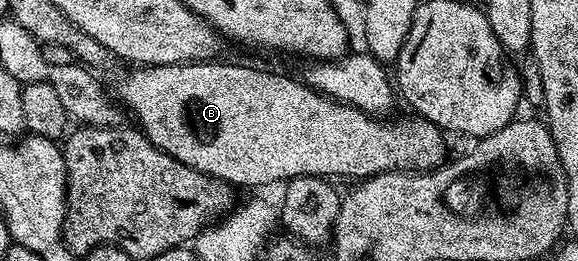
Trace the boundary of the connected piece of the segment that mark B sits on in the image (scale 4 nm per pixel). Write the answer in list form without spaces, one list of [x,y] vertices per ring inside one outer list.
[[[190,62],[188,64],[154,64],[152,66],[137,66],[121,80],[117,92],[121,95],[120,103],[124,105],[133,116],[136,127],[145,133],[145,136],[159,150],[171,154],[179,162],[199,170],[203,174],[212,176],[214,180],[223,180],[230,186],[242,184],[245,188],[257,188],[260,184],[277,184],[294,180],[296,176],[324,176],[326,178],[337,178],[333,176],[357,176],[353,178],[364,178],[366,176],[378,176],[384,172],[431,172],[434,168],[440,168],[446,163],[445,140],[446,133],[436,128],[429,120],[412,118],[413,120],[397,120],[394,124],[385,118],[368,116],[363,110],[352,108],[350,104],[340,104],[321,92],[302,82],[300,79],[292,80],[289,76],[280,76],[277,72],[260,72],[257,68],[248,68],[245,64],[221,64],[222,62]]]

